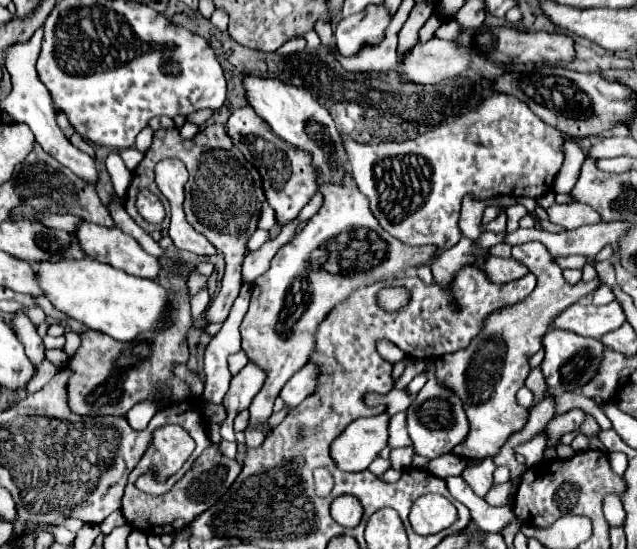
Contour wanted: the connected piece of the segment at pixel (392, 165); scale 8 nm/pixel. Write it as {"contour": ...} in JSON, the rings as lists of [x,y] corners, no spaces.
{"contour":[[[501,94],[485,98],[477,108],[459,118],[453,128],[441,126],[405,142],[357,144],[349,136],[343,136],[343,142],[353,168],[355,184],[367,196],[373,216],[379,220],[379,224],[407,246],[435,244],[445,250],[461,240],[457,220],[461,200],[467,192],[475,194],[477,198],[491,198],[499,194],[515,198],[539,198],[541,194],[551,192],[555,176],[563,164],[565,136],[557,128],[537,118],[519,98]]]}

